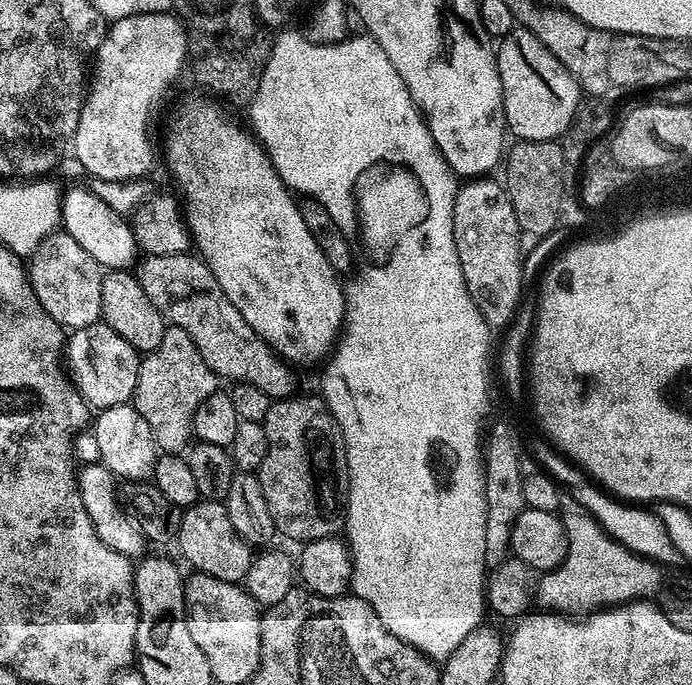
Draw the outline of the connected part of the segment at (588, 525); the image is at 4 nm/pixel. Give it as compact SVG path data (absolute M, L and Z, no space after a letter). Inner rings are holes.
M573 511L566 514L564 512L562 516L564 528L568 531L568 557L554 570L556 592L544 592L541 596L539 593L539 603L556 604L552 610L556 614L572 614L568 612L592 614L597 610L644 602L655 597L662 583L661 565L617 542L604 531L604 527L597 520L593 517L588 520L587 512Z

